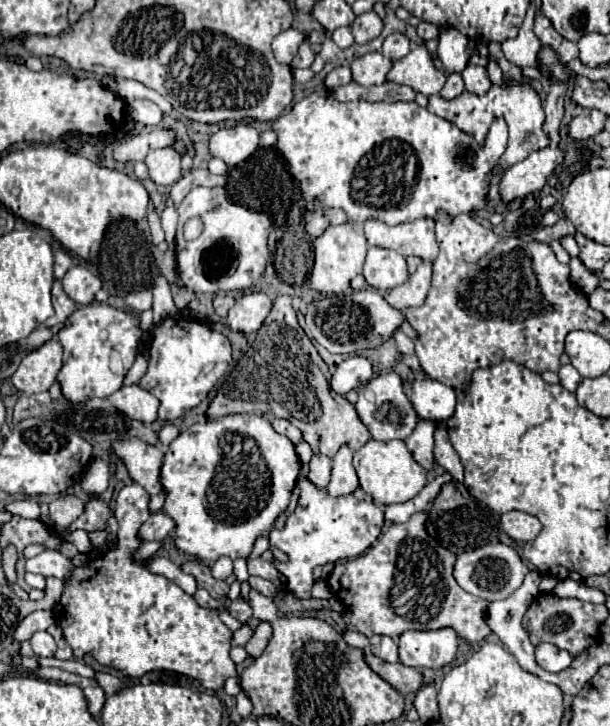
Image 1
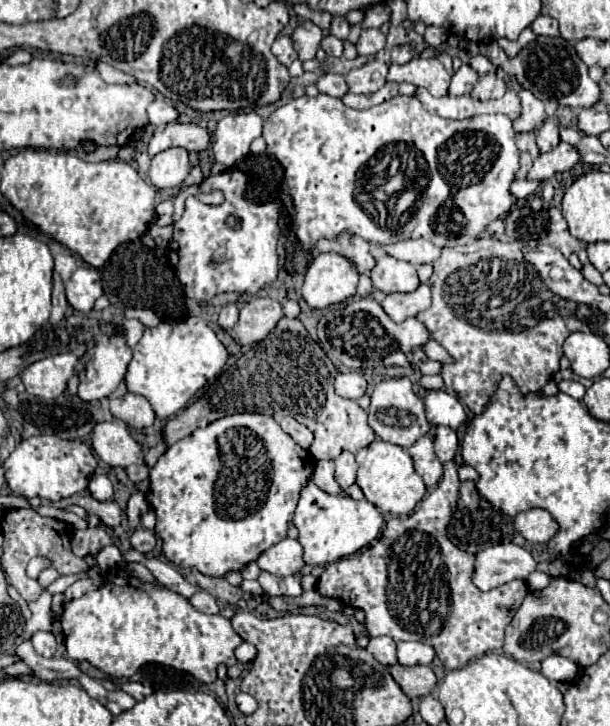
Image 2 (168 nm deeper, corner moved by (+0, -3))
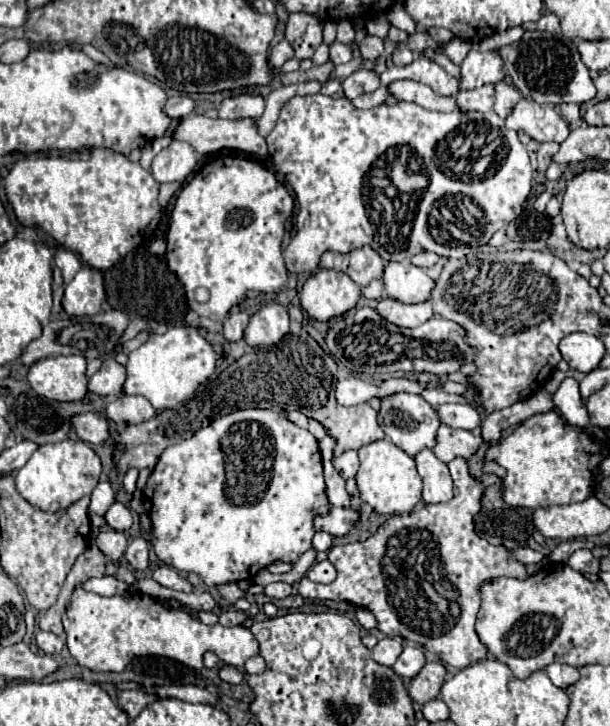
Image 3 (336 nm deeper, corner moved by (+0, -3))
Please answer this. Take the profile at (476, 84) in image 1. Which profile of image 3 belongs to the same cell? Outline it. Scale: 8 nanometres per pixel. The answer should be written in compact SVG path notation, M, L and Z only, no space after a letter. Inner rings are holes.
M494 85L478 87L472 91L460 91L456 103L462 111L490 111L494 105Z

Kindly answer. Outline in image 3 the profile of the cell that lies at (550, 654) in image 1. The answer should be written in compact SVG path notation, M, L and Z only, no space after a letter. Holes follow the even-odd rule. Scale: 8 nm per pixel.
M552 663L546 667L546 673L550 677L550 681L560 687L560 689L566 689L570 687L572 683L576 683L580 679L580 673L576 667L570 667L570 665L564 665L564 663Z

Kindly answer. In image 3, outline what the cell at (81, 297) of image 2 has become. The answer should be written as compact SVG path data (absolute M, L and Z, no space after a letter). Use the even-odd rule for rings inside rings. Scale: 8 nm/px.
M84 265L72 283L66 285L62 307L68 315L82 317L82 315L96 315L106 301L104 295L104 279L98 269Z

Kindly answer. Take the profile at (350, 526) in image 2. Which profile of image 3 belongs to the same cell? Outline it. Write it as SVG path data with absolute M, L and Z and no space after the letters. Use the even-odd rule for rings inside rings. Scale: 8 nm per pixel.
M330 507L328 515L314 519L314 527L316 527L316 531L326 531L334 537L342 537L356 525L356 521L358 521L356 509L352 509L352 507L348 507L348 509Z

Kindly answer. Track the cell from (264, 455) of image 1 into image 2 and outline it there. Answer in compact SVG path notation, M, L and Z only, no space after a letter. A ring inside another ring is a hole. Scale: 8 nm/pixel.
M236 413L204 429L196 429L192 435L170 445L150 471L148 501L156 511L154 531L162 539L162 553L174 565L194 567L212 577L240 571L286 537L286 527L294 517L300 489L310 479L312 471L314 459L310 459L310 453L296 445L268 415ZM214 479L218 479L218 511L214 511Z

